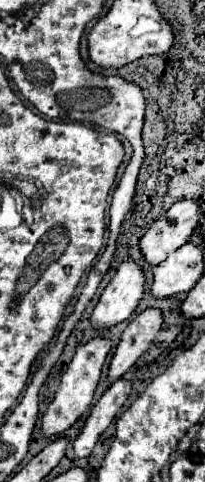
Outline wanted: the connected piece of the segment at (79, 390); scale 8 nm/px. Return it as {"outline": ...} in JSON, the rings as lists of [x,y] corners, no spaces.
{"outline":[[[95,337],[91,339],[89,343],[81,345],[77,349],[77,353],[73,355],[71,363],[67,365],[63,377],[61,377],[61,383],[59,383],[59,389],[53,397],[53,401],[49,403],[47,411],[43,413],[41,417],[41,433],[43,437],[59,437],[63,431],[67,431],[91,405],[93,401],[93,393],[97,389],[97,383],[99,383],[99,377],[101,377],[101,369],[103,369],[103,363],[107,359],[107,353],[111,351],[111,341],[109,339],[101,339],[101,337]]]}

